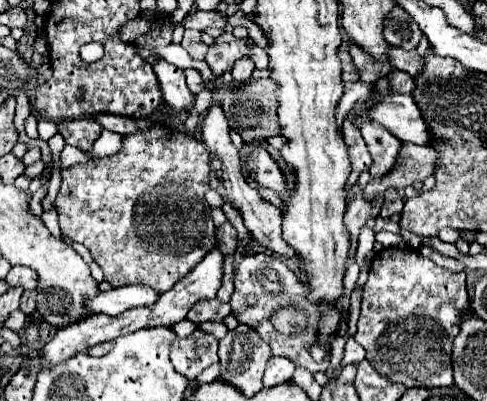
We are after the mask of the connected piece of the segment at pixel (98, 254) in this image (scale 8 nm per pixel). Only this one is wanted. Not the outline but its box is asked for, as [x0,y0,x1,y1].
[56,120,216,292]

